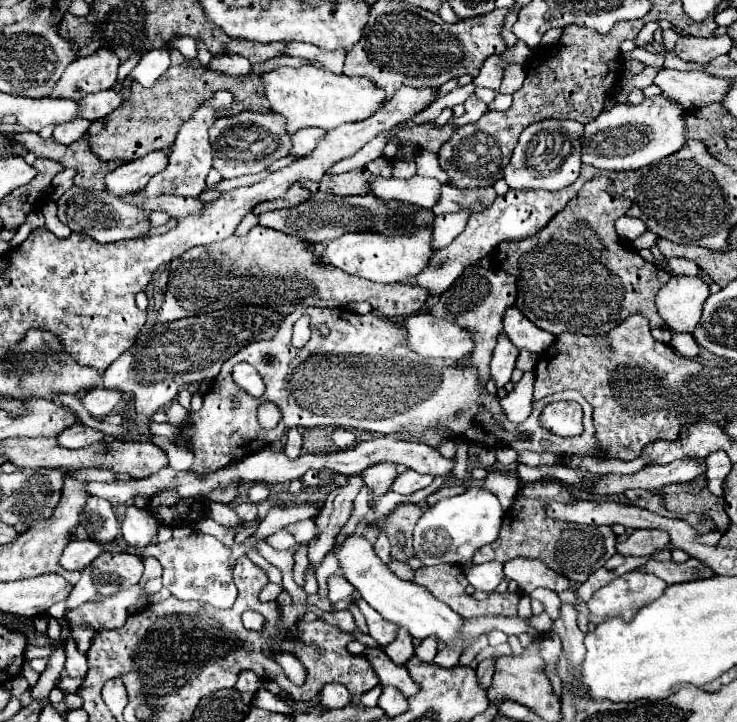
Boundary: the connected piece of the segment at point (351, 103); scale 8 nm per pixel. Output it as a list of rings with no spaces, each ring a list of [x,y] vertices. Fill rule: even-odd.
[[[282,67],[278,71],[262,75],[266,85],[266,97],[274,113],[286,117],[286,129],[296,133],[302,127],[320,127],[320,129],[334,129],[342,123],[364,121],[374,115],[382,103],[386,101],[384,89],[376,87],[366,77],[348,77],[344,73],[336,75],[326,69],[318,67]]]

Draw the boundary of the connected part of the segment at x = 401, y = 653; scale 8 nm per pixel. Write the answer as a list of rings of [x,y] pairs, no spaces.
[[[400,629],[394,643],[390,643],[386,647],[388,657],[396,663],[396,665],[404,665],[412,655],[414,655],[414,645],[412,645],[412,635],[408,633],[408,629]]]

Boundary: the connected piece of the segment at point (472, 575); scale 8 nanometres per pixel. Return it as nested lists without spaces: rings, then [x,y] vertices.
[[[490,561],[490,563],[482,563],[482,565],[470,565],[466,569],[466,579],[468,579],[470,585],[474,585],[474,589],[480,589],[480,591],[490,593],[504,579],[502,563]]]

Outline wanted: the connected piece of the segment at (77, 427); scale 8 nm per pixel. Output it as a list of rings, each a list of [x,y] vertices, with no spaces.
[[[74,423],[72,427],[64,429],[58,435],[58,443],[62,443],[62,447],[68,447],[68,449],[80,449],[80,447],[86,447],[92,443],[100,443],[102,439],[106,439],[106,433],[86,427],[82,423]]]

